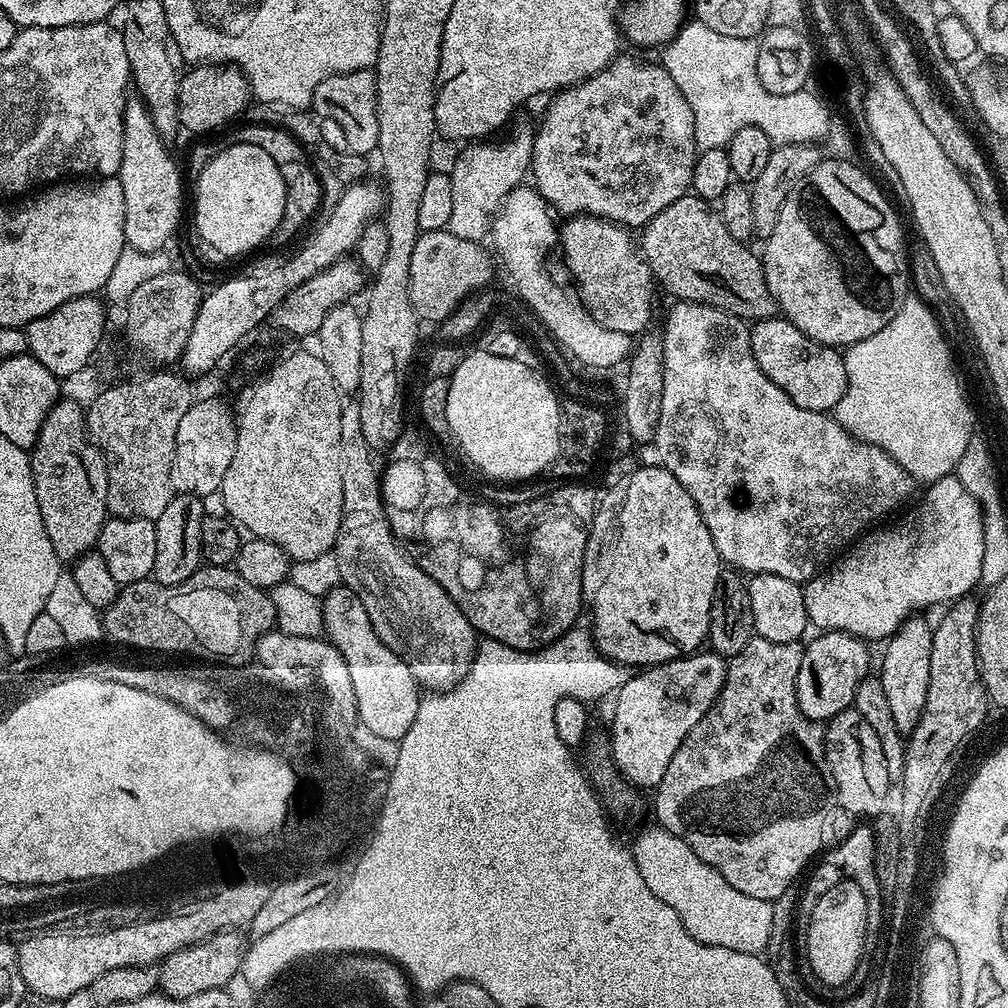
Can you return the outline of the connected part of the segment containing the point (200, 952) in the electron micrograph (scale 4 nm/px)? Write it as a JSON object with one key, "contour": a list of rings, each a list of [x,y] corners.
{"contour":[[[236,930],[217,932],[209,940],[167,956],[158,970],[159,991],[174,1000],[181,1000],[194,994],[202,994],[206,990],[223,989],[230,978],[240,971],[240,964],[244,962],[246,940],[240,935]]]}

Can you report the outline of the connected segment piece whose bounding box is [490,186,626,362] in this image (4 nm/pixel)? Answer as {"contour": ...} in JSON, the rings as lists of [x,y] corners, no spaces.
{"contour":[[[521,186],[512,191],[500,204],[500,209],[492,217],[490,244],[498,244],[508,268],[512,270],[519,287],[514,291],[532,307],[532,312],[544,323],[544,328],[567,350],[575,350],[580,356],[598,361],[620,362],[625,359],[625,333],[615,332],[606,326],[598,326],[584,315],[575,305],[572,292],[559,289],[541,272],[541,254],[551,248],[553,241],[552,224],[549,219],[554,215],[550,205],[542,199],[532,186]]]}

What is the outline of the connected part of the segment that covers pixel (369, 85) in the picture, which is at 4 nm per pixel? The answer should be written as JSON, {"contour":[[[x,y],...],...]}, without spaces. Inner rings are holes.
{"contour":[[[354,70],[350,74],[334,74],[326,82],[318,82],[312,95],[311,111],[325,121],[333,120],[344,135],[343,147],[353,156],[368,156],[376,152],[378,142],[378,102],[376,73]],[[325,116],[325,117],[324,117]]]}

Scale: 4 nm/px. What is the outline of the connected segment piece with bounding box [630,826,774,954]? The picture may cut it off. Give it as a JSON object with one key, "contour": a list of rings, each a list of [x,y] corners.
{"contour":[[[659,826],[644,828],[636,836],[636,841],[630,844],[632,857],[642,873],[642,879],[646,881],[646,887],[653,892],[657,898],[662,898],[678,918],[682,918],[682,926],[698,942],[710,946],[726,946],[726,950],[738,950],[739,952],[763,953],[768,946],[768,939],[772,933],[774,914],[772,913],[773,901],[762,898],[750,898],[750,894],[742,894],[742,890],[734,890],[718,870],[714,870],[682,838],[672,836],[669,832]]]}

